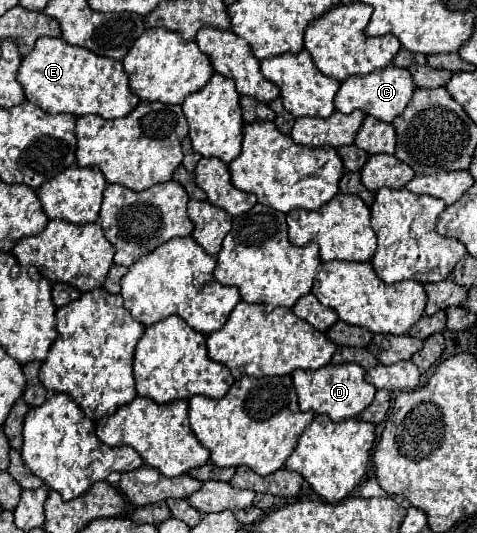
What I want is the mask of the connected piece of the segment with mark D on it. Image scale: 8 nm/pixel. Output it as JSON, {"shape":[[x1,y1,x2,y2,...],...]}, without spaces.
{"shape":[[342,363,342,365,324,365,316,371,304,371,296,369,292,373,294,387,298,391,298,403,302,411,314,411,318,415,328,415,332,421,344,421,350,417,356,417,364,411,364,407,370,405,374,399,376,387,366,383,364,379,366,371,354,363]]}

